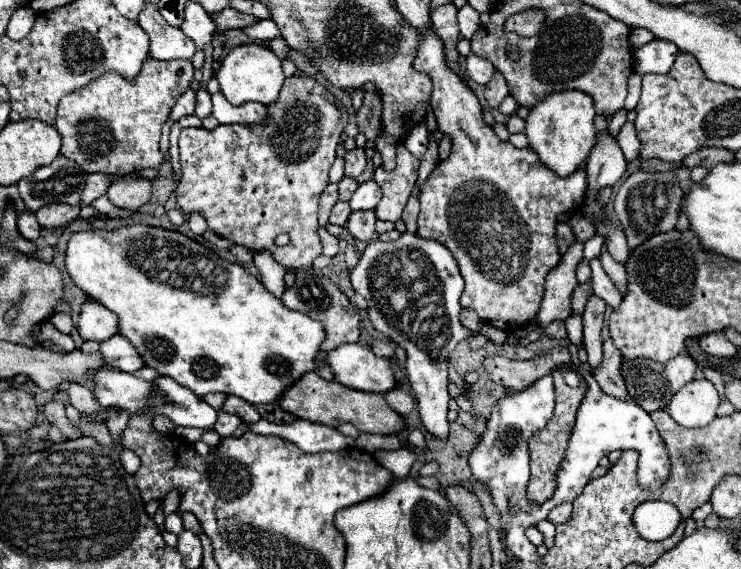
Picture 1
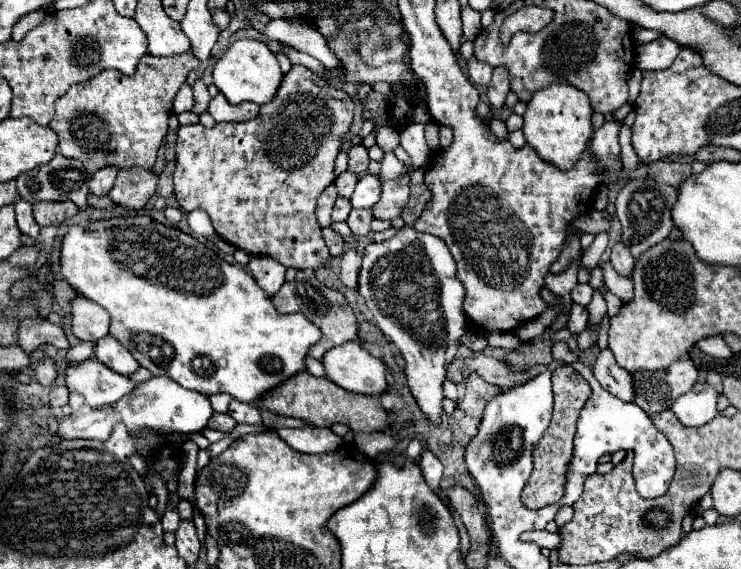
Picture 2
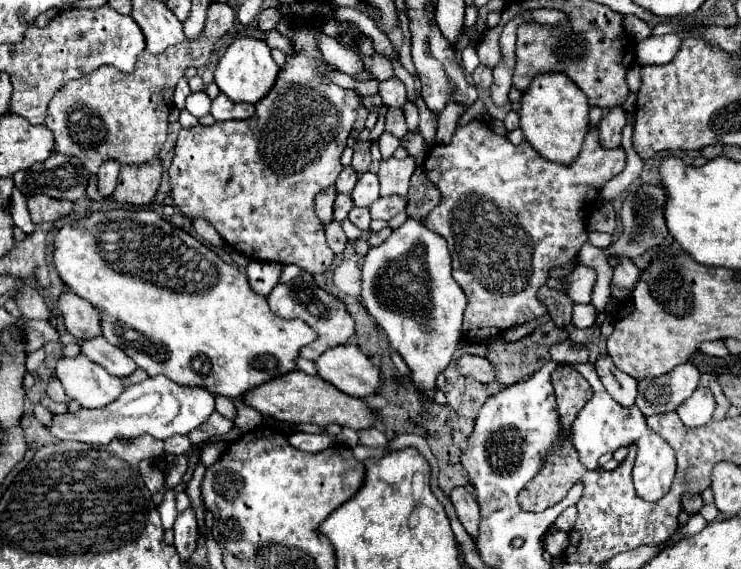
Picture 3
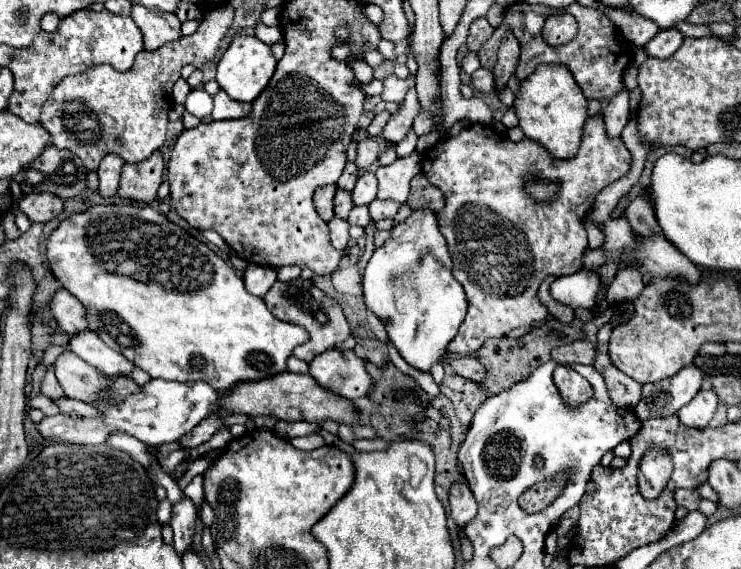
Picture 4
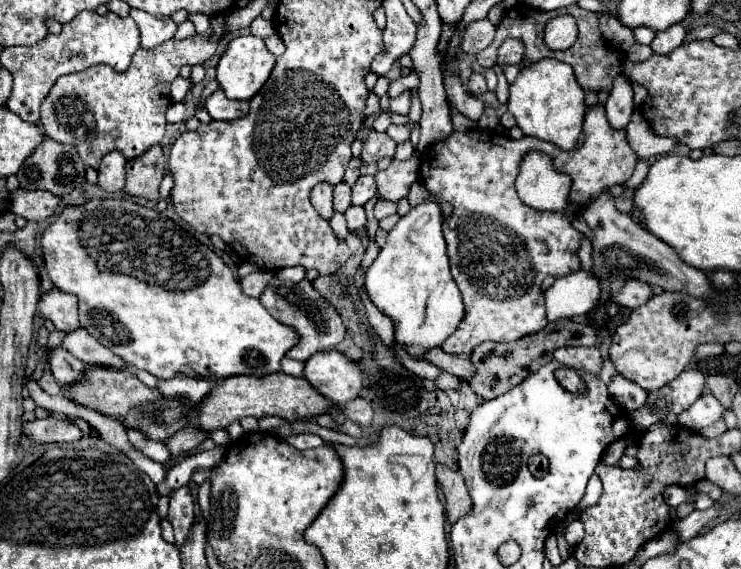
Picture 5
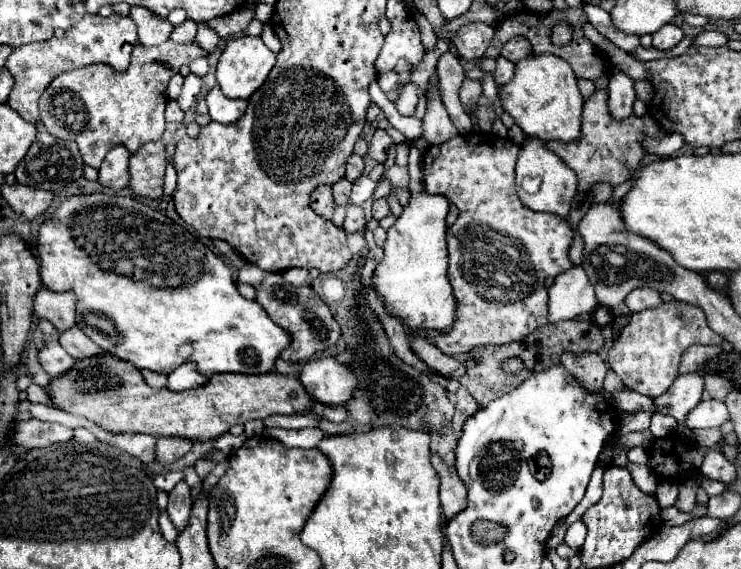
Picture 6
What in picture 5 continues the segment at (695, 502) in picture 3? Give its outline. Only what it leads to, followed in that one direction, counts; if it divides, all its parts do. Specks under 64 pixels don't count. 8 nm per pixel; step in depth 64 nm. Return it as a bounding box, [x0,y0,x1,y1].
[664,484,686,508]

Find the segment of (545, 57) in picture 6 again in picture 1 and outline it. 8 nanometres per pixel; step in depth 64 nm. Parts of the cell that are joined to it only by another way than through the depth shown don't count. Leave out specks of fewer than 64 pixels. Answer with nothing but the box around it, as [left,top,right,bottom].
[526,90,596,176]

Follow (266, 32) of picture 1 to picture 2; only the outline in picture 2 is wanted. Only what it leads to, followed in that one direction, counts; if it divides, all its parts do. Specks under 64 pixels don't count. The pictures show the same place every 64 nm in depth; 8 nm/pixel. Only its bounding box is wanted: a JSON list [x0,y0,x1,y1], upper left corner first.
[264,18,342,72]

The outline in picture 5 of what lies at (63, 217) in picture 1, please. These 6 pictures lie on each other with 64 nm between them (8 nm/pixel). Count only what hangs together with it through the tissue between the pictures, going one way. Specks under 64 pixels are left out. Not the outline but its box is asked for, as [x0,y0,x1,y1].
[10,188,60,220]

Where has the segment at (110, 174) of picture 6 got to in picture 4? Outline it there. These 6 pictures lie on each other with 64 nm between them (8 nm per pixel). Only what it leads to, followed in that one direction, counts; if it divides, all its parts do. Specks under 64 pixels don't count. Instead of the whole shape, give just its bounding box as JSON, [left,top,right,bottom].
[98,154,124,196]

